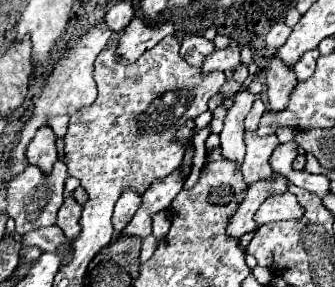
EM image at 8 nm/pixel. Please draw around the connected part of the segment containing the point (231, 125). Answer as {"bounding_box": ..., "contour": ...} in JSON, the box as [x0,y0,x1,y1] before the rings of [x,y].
{"bounding_box":[220,87,254,165],"contour":[[[246,87],[234,97],[234,103],[224,119],[224,129],[220,133],[220,147],[224,157],[236,161],[238,165],[244,161],[244,119],[252,109],[252,103],[254,95]]]}

